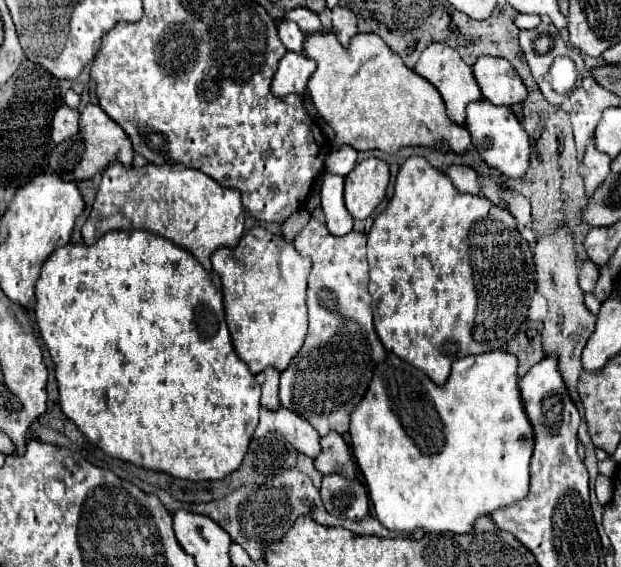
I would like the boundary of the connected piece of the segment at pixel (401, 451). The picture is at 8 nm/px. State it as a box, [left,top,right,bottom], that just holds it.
[351,351,533,533]

